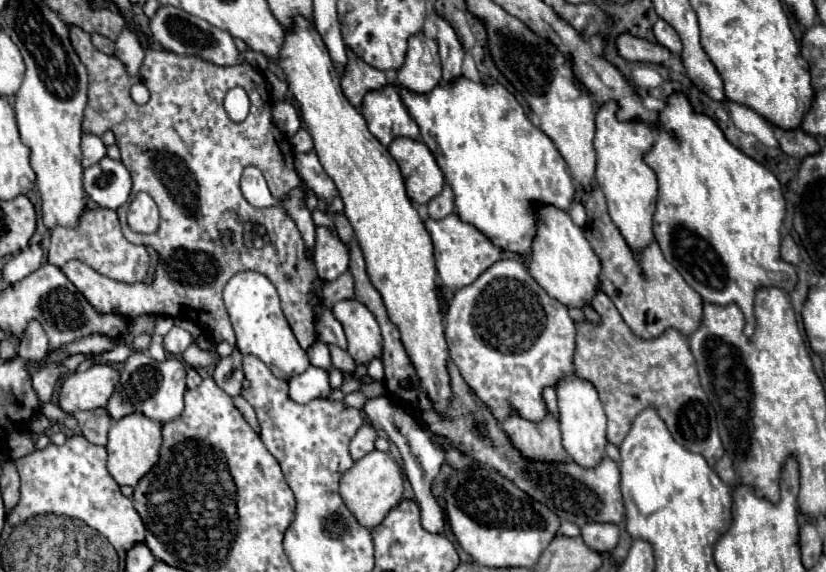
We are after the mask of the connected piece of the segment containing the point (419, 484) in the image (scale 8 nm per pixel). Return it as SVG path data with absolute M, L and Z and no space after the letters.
M379 397L379 399L371 399L367 401L365 405L365 415L369 417L371 425L375 423L377 429L385 431L387 437L399 447L399 453L403 457L403 467L405 467L405 475L409 479L409 483L413 485L415 489L415 495L417 495L417 503L421 507L421 521L423 521L423 527L431 533L441 533L443 531L443 525L445 525L445 517L443 517L443 511L439 507L439 503L435 501L435 497L431 495L431 481L439 475L439 469L441 465L445 463L445 449L441 443L433 441L431 435L409 415L405 413L401 407L397 407L391 399L387 397Z

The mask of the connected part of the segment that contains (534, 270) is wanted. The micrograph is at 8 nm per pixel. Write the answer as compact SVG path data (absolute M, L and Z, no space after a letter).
M539 203L535 209L537 215L537 233L535 239L531 243L531 251L527 255L521 255L523 265L527 267L527 271L531 271L531 275L535 275L535 281L553 297L559 299L561 303L565 303L567 307L581 307L581 303L589 303L593 299L593 295L597 293L597 285L599 285L599 271L601 271L601 263L599 257L593 253L589 241L583 235L583 229L577 227L571 217L567 215L567 211L557 209L553 205L547 203Z

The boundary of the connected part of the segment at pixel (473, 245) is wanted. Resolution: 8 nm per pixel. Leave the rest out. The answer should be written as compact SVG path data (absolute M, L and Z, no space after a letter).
M455 213L443 217L443 219L427 219L425 227L433 241L433 255L435 255L435 267L439 271L439 279L443 287L449 289L461 289L469 283L473 283L487 267L491 267L495 261L503 257L503 251L493 245L477 227L461 221Z

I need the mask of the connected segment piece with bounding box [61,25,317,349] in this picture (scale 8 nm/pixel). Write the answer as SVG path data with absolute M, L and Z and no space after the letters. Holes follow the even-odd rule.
M71 25L71 43L81 57L83 65L89 71L89 101L85 109L85 119L83 119L83 131L91 135L103 135L105 131L113 131L115 135L115 145L121 151L121 161L123 165L131 171L133 175L133 191L131 197L123 207L117 209L121 231L125 239L129 239L135 245L147 245L153 247L159 253L159 265L155 271L155 281L151 285L147 283L119 283L113 281L101 273L97 273L93 267L89 267L83 261L67 261L61 271L67 275L67 279L83 293L83 297L95 307L99 313L121 313L129 319L139 317L139 315L165 315L165 317L183 317L195 321L201 329L205 329L211 339L217 341L229 341L235 345L235 333L231 327L229 313L223 305L221 291L227 285L227 281L241 273L241 271L259 271L271 279L271 283L277 287L281 305L285 311L285 317L303 349L309 349L315 341L315 315L309 305L309 291L313 289L317 271L313 263L307 259L303 239L299 235L299 229L295 227L295 221L283 211L283 207L265 207L257 209L247 203L247 199L241 193L239 179L245 167L253 165L261 169L271 195L279 201L291 187L299 187L301 177L295 171L295 155L291 149L289 139L273 125L271 121L271 93L265 81L265 75L255 69L249 63L237 63L231 67L219 67L215 63L207 63L205 59L199 59L195 55L175 55L171 51L163 49L145 49L145 57L141 63L141 69L137 75L129 75L125 65L115 57L115 55L105 55L99 49L93 47L91 35L83 31L81 27ZM135 83L143 83L151 99L145 105L135 105L129 89ZM231 87L243 87L251 99L251 111L249 117L243 123L233 123L225 109L223 109L223 99L225 93ZM145 191L149 193L161 213L161 223L155 233L141 235L129 229L127 225L127 209L133 201L133 197ZM229 229L233 233L233 243L223 241L223 231Z

